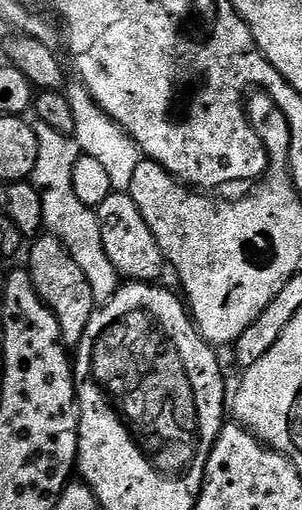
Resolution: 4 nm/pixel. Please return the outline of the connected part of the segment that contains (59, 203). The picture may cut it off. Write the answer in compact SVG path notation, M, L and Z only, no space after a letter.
M43 122L34 123L37 136L37 164L33 175L35 191L41 196L41 212L43 225L50 233L62 242L63 247L73 256L77 268L85 274L89 289L93 292L96 307L104 306L121 289L121 279L109 264L109 256L105 256L105 244L101 244L101 226L94 209L81 200L73 192L73 168L81 156L79 145L74 137L61 132L53 132Z

